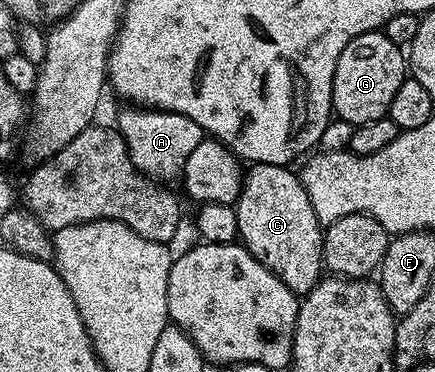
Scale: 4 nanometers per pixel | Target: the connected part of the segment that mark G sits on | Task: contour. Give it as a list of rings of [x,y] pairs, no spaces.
[[[384,30],[368,31],[355,37],[347,49],[339,53],[339,65],[335,65],[333,115],[353,127],[386,118],[391,101],[405,78],[406,52],[395,41],[389,40]]]

